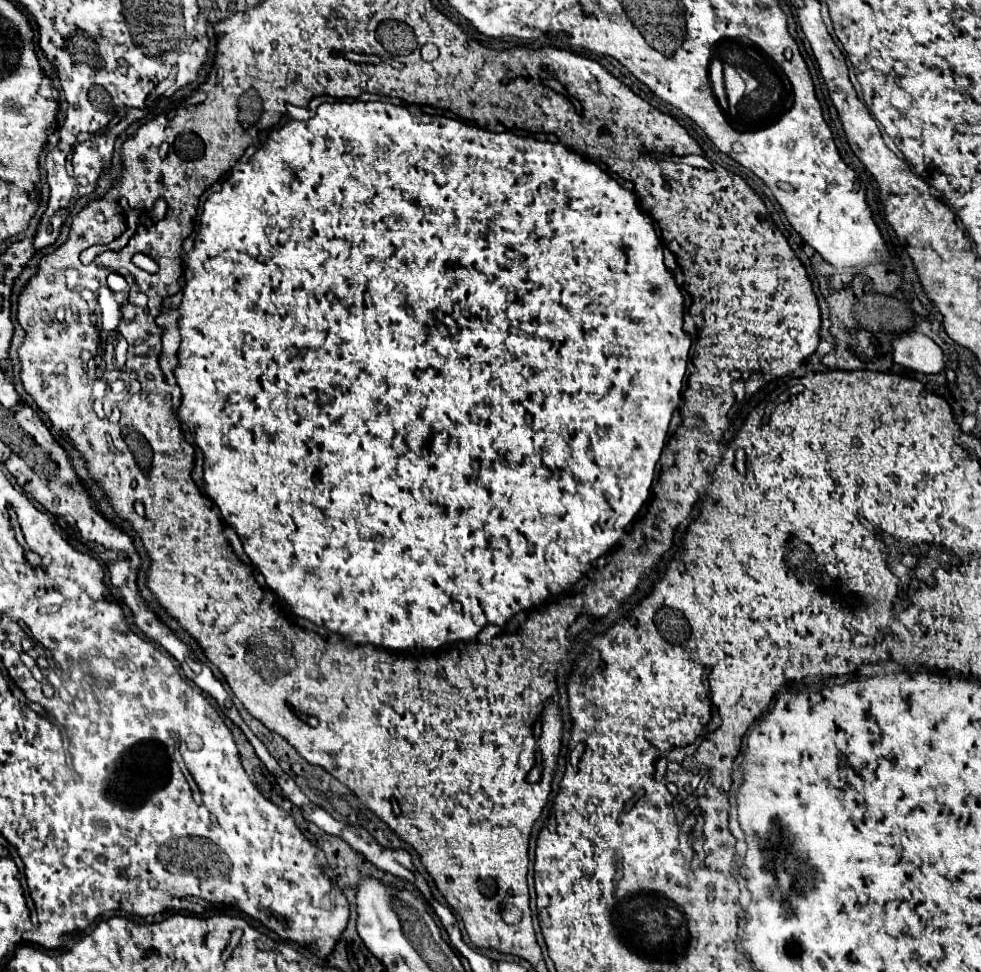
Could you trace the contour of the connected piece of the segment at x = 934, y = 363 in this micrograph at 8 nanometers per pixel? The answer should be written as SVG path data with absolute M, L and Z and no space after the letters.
M914 331L894 338L892 359L902 367L908 367L926 375L938 373L944 367L942 349L930 337Z

